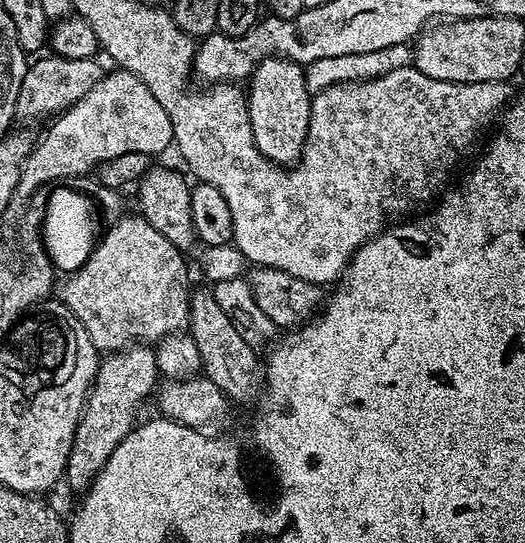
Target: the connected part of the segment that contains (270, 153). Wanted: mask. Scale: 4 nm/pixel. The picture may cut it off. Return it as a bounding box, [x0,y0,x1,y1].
[245,57,313,164]

